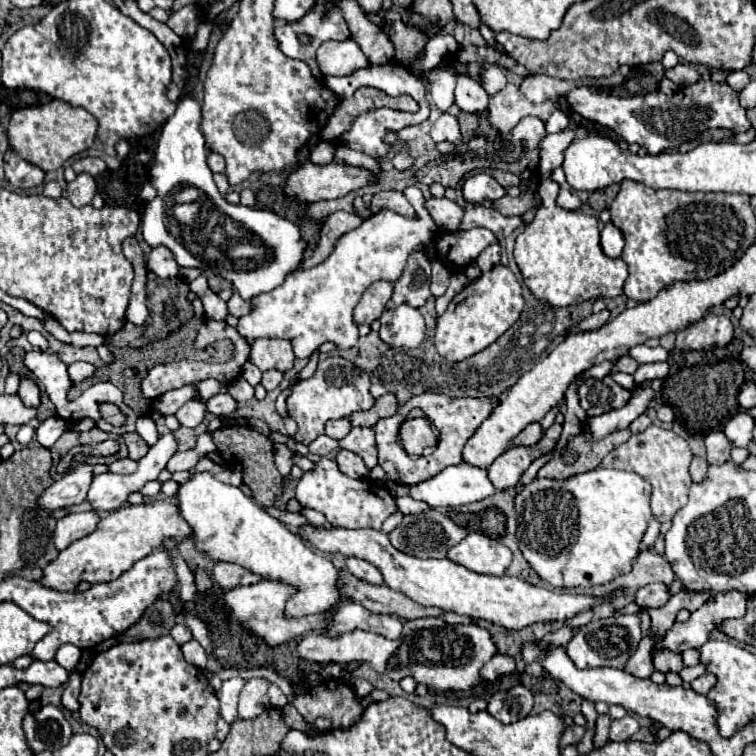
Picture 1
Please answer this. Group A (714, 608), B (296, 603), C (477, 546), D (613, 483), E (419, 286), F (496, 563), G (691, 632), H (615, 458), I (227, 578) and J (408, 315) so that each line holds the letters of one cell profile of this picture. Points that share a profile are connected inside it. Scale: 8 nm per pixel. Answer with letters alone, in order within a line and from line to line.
A G
B
C F
D
E
H
I
J

